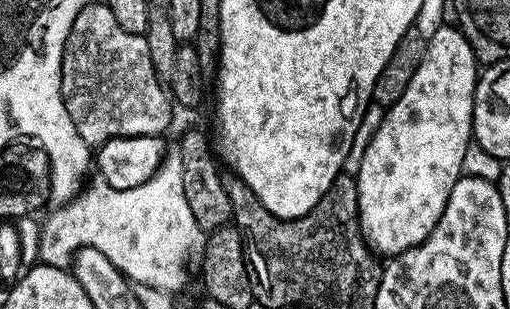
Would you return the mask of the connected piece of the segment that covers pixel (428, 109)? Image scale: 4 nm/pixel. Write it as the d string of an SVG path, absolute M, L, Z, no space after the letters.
M450 23L443 24L442 28L436 31L436 35L432 35L427 40L424 59L420 63L420 67L416 67L416 75L412 75L412 83L408 83L408 91L404 91L404 95L400 95L400 99L395 105L386 109L386 117L380 123L380 131L376 131L376 135L372 135L372 143L368 143L368 151L364 151L364 159L360 159L360 171L356 175L358 222L366 244L379 255L401 255L404 251L424 243L424 239L428 239L428 235L432 233L432 227L436 227L436 223L440 223L440 215L444 215L444 207L448 207L448 195L452 195L452 187L456 187L458 178L463 176L464 151L468 151L474 131L474 89L478 86L480 62L474 55L474 48L462 34L461 28L451 25Z

